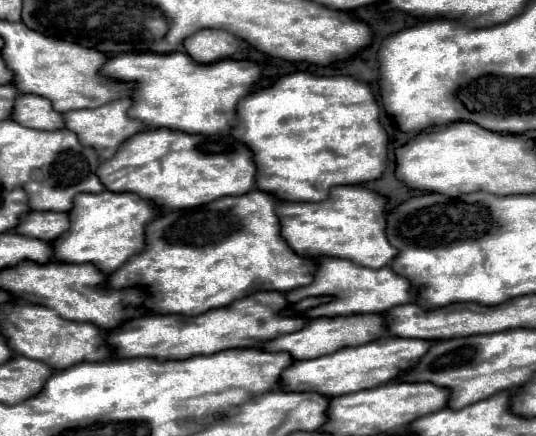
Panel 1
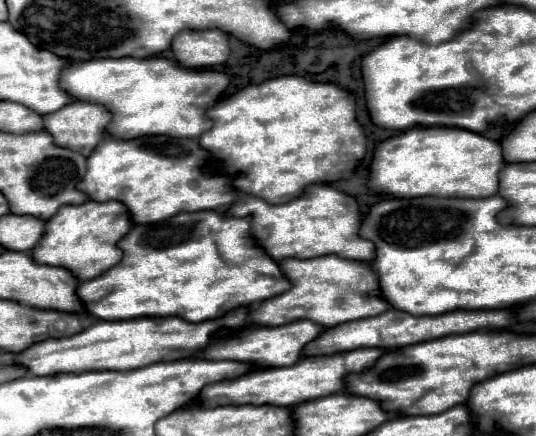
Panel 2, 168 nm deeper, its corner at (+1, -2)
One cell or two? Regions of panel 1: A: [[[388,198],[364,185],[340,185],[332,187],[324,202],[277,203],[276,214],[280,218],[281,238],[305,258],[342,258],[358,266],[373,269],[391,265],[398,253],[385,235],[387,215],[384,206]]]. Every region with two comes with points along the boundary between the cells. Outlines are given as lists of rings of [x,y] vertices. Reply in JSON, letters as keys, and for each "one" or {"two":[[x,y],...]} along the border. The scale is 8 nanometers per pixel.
{"A":"one"}

